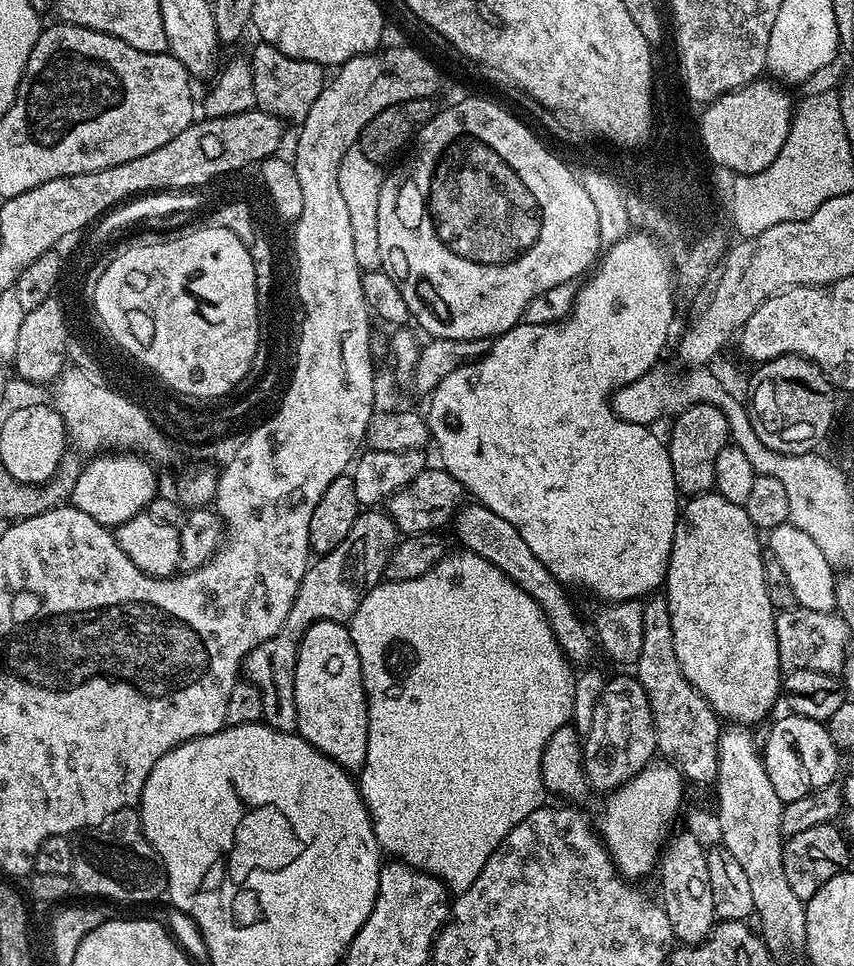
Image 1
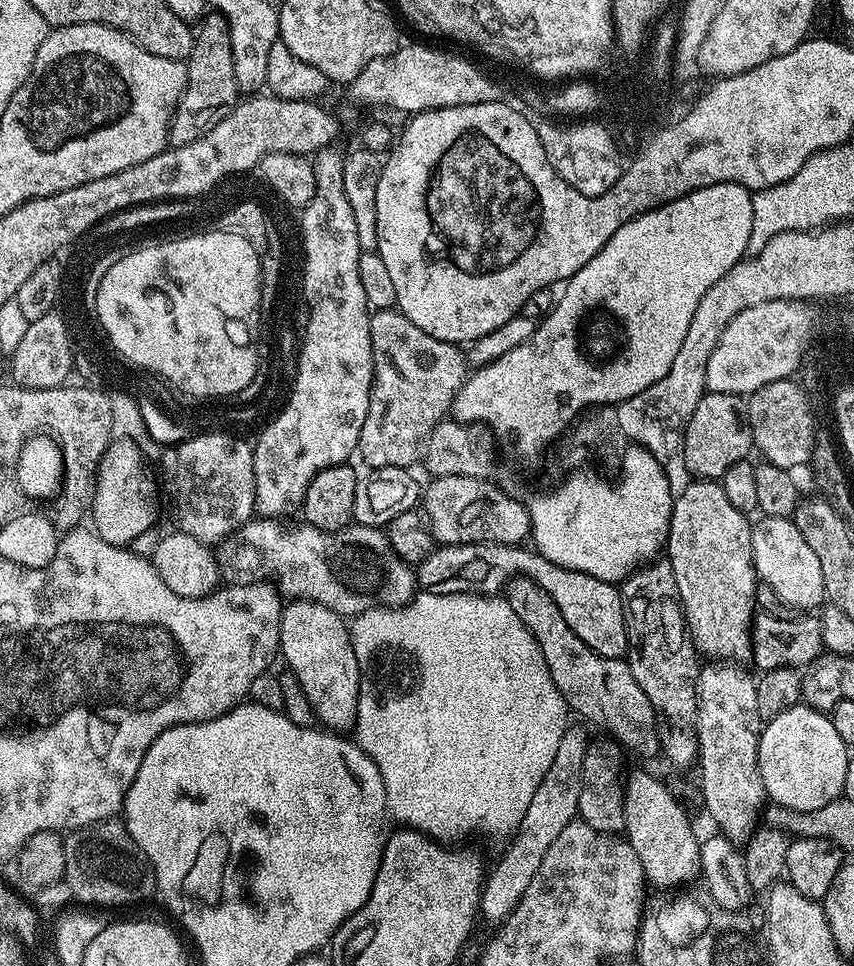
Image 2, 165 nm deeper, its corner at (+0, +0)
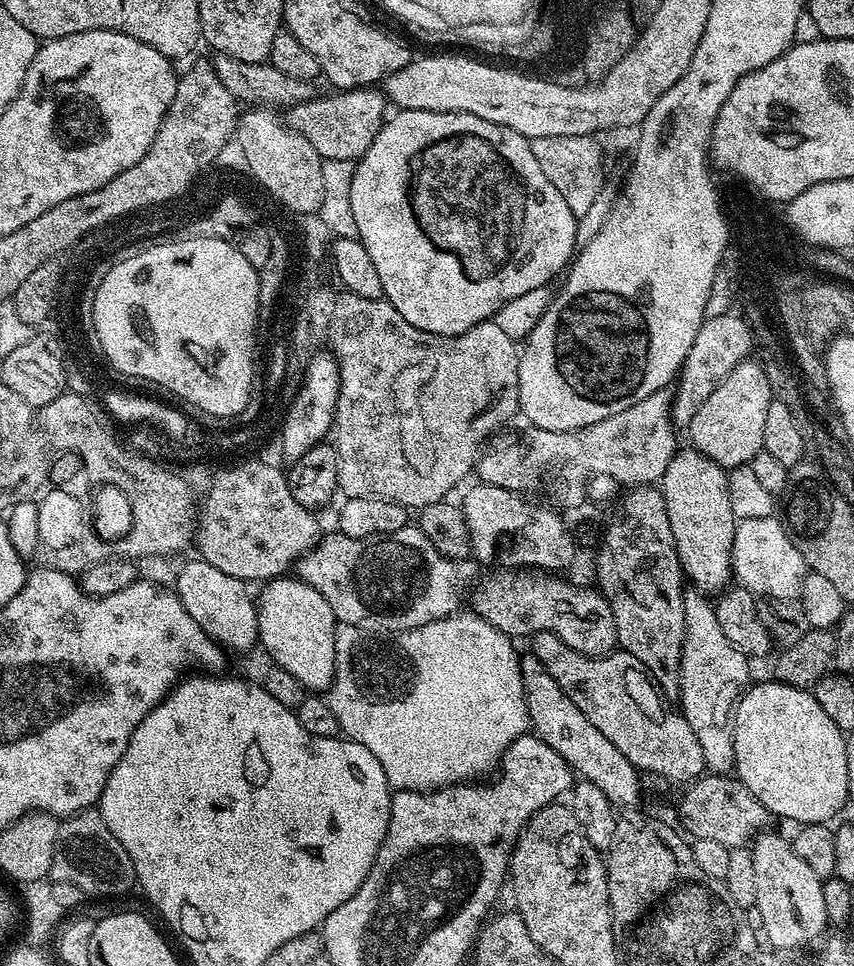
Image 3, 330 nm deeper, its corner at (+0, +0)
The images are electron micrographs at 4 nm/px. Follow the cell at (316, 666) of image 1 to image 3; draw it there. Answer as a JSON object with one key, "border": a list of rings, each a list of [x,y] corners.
{"border":[[[293,578],[270,579],[263,585],[264,593],[258,596],[256,617],[260,638],[259,647],[268,651],[271,663],[277,668],[287,670],[302,682],[309,693],[324,694],[332,686],[336,655],[334,638],[338,621],[330,602],[314,590],[306,581]]]}

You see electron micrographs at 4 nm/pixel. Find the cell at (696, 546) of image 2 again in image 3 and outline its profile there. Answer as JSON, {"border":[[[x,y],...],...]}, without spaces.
{"border":[[[688,446],[685,449],[685,452],[684,449],[677,451],[670,466],[666,466],[662,481],[666,514],[670,514],[670,530],[674,530],[680,567],[691,587],[705,594],[720,594],[733,579],[732,547],[738,523],[730,510],[728,474],[695,448]]]}

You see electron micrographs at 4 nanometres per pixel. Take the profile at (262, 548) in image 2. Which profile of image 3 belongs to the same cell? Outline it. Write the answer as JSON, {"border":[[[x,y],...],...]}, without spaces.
{"border":[[[405,526],[402,530],[385,536],[366,538],[350,538],[338,530],[332,530],[329,536],[328,533],[321,535],[315,546],[294,564],[295,570],[297,568],[300,571],[297,572],[299,579],[314,586],[314,590],[318,590],[318,594],[322,594],[326,602],[330,602],[330,610],[334,610],[340,624],[363,628],[373,634],[408,632],[411,628],[426,626],[430,622],[453,615],[459,609],[456,607],[460,604],[460,587],[464,580],[477,579],[475,567],[477,565],[471,559],[459,563],[447,560],[418,526]]]}

